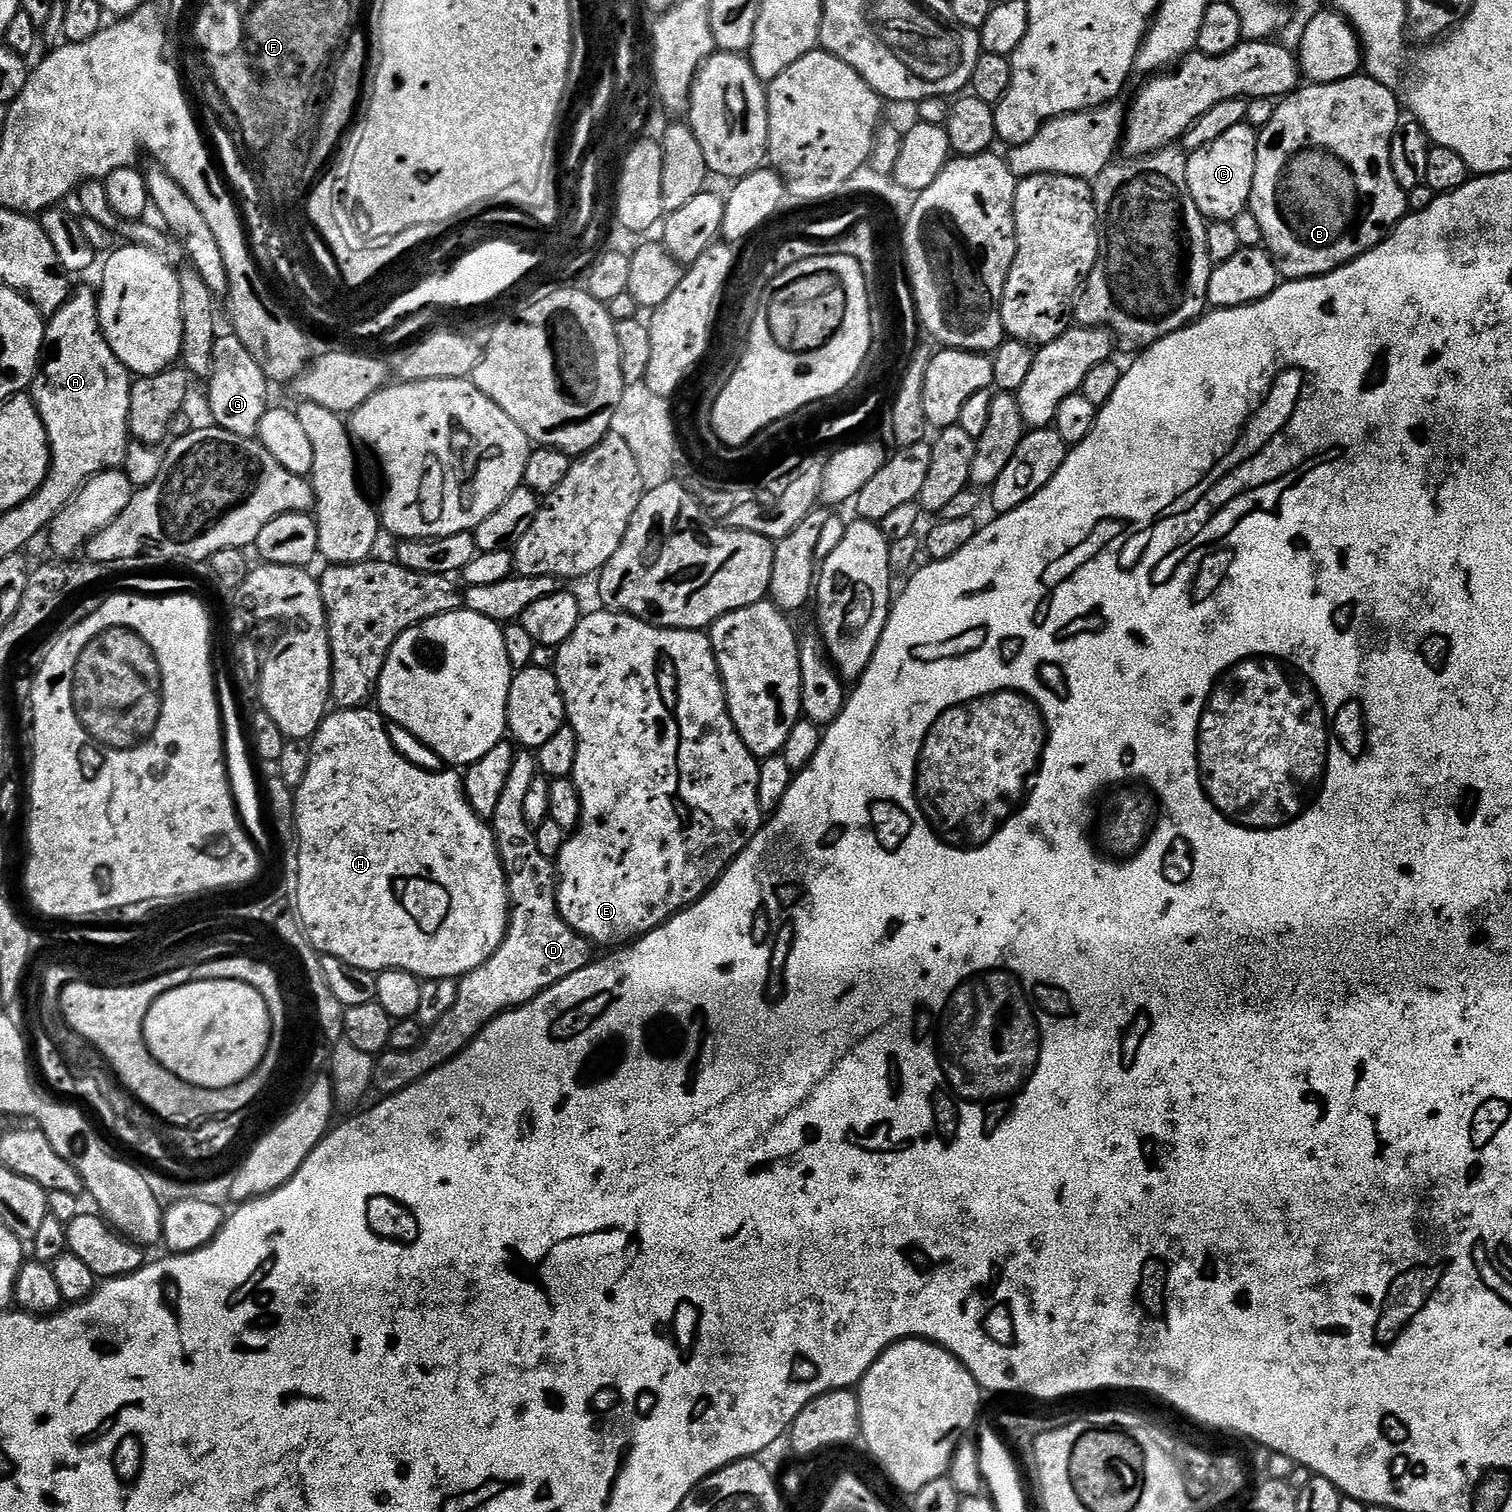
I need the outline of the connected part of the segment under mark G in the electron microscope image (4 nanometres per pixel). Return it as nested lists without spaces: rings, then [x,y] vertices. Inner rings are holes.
[[[217,335],[212,355],[212,375],[207,377],[208,412],[212,415],[211,423],[222,430],[230,430],[235,436],[255,437],[260,430],[262,418],[268,413],[268,388],[270,381],[254,362],[254,354],[242,346],[242,342],[234,335]]]

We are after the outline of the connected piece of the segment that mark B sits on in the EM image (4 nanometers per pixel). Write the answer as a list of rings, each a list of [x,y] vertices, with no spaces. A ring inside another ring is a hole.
[[[1357,74],[1342,82],[1309,83],[1307,86],[1297,88],[1296,91],[1283,97],[1277,103],[1274,118],[1270,118],[1267,126],[1259,129],[1258,132],[1258,158],[1252,183],[1250,211],[1254,214],[1254,218],[1258,218],[1258,226],[1262,226],[1263,247],[1267,248],[1268,253],[1271,254],[1277,270],[1285,281],[1309,280],[1315,276],[1325,276],[1335,268],[1341,268],[1344,264],[1349,264],[1351,260],[1357,260],[1362,254],[1377,248],[1388,236],[1388,233],[1405,216],[1409,215],[1408,193],[1404,191],[1402,186],[1398,186],[1390,162],[1390,146],[1394,138],[1394,130],[1400,125],[1401,119],[1402,104],[1397,93],[1393,89],[1382,86],[1382,82],[1378,82],[1367,74]]]

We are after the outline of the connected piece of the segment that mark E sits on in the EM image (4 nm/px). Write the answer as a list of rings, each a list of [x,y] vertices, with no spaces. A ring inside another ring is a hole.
[[[599,611],[589,616],[588,613],[581,615],[574,634],[570,634],[570,638],[566,638],[566,642],[554,652],[554,671],[562,690],[564,714],[577,735],[577,760],[570,778],[575,782],[580,795],[580,824],[565,839],[558,857],[556,901],[564,921],[593,945],[624,946],[654,931],[676,913],[692,907],[719,880],[740,851],[760,833],[762,813],[758,802],[758,774],[761,761],[752,755],[736,732],[728,713],[728,699],[724,693],[724,684],[720,681],[712,641],[703,631],[657,628],[655,624],[648,624],[636,616],[627,616],[625,612]]]

